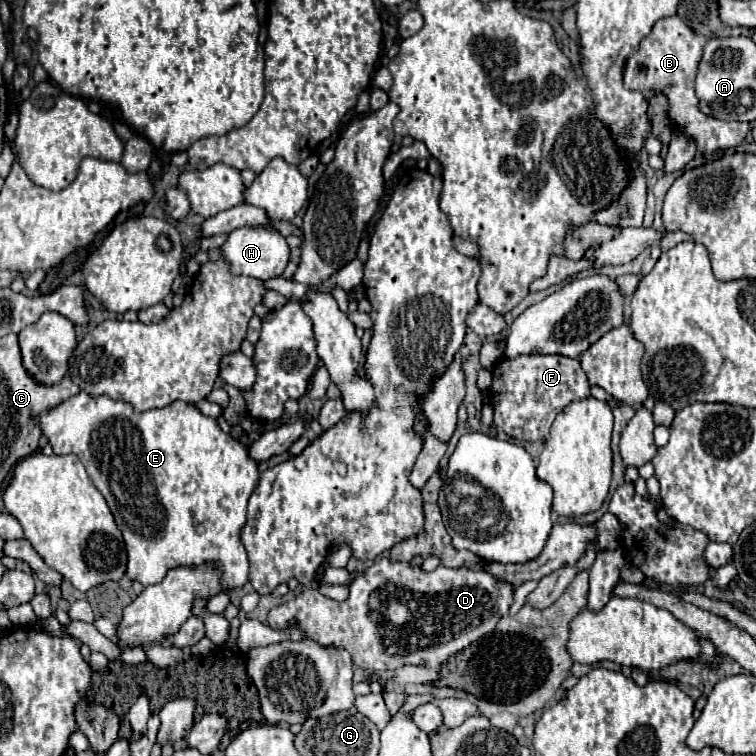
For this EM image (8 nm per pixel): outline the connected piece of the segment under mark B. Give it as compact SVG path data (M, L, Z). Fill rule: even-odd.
M678 16L662 18L660 22L654 24L652 32L640 42L640 50L626 60L624 86L642 92L646 98L652 98L656 90L662 90L670 100L670 116L676 122L676 128L682 128L686 136L694 138L700 152L712 154L718 150L736 148L740 142L744 142L744 138L750 132L750 124L716 120L698 110L696 106L698 98L694 94L694 78L706 42L708 40L702 34L692 32Z

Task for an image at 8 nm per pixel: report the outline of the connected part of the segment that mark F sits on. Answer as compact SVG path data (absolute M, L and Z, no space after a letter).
M522 354L520 358L496 362L490 394L494 426L518 442L534 442L548 438L550 426L564 406L590 396L590 384L576 358L560 354Z

